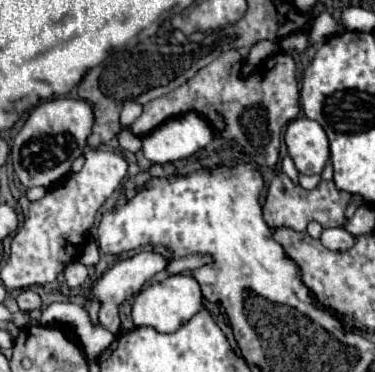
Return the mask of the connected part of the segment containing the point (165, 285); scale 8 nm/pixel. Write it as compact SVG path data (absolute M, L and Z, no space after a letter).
M170 275L160 283L150 283L132 303L132 323L136 327L154 327L160 333L174 333L180 325L190 321L202 307L200 285L192 275Z

